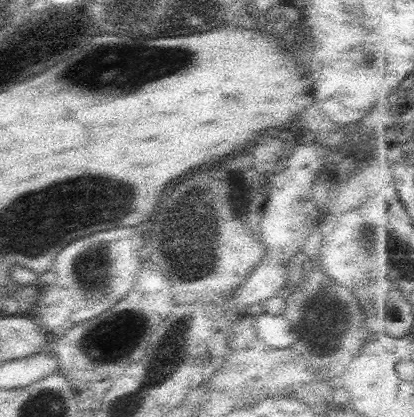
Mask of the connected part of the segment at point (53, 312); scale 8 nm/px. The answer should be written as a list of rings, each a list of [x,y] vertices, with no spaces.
[[[137,226],[102,230],[71,242],[65,250],[61,250],[53,264],[52,270],[57,273],[57,281],[47,284],[51,288],[38,298],[39,304],[33,313],[51,335],[58,338],[67,334],[73,326],[113,308],[127,296],[136,282],[143,265],[143,254],[139,254],[143,242],[143,230]]]

